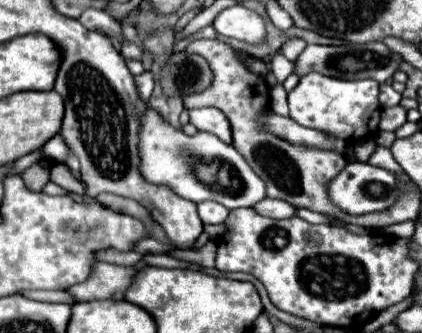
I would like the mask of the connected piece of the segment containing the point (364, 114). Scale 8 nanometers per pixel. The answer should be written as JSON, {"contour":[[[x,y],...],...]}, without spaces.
{"contour":[[[308,73],[300,79],[294,91],[288,93],[290,117],[310,129],[320,129],[332,137],[344,141],[360,141],[372,137],[380,123],[380,103],[378,103],[378,83],[374,79],[344,81],[332,79],[320,73]]]}

